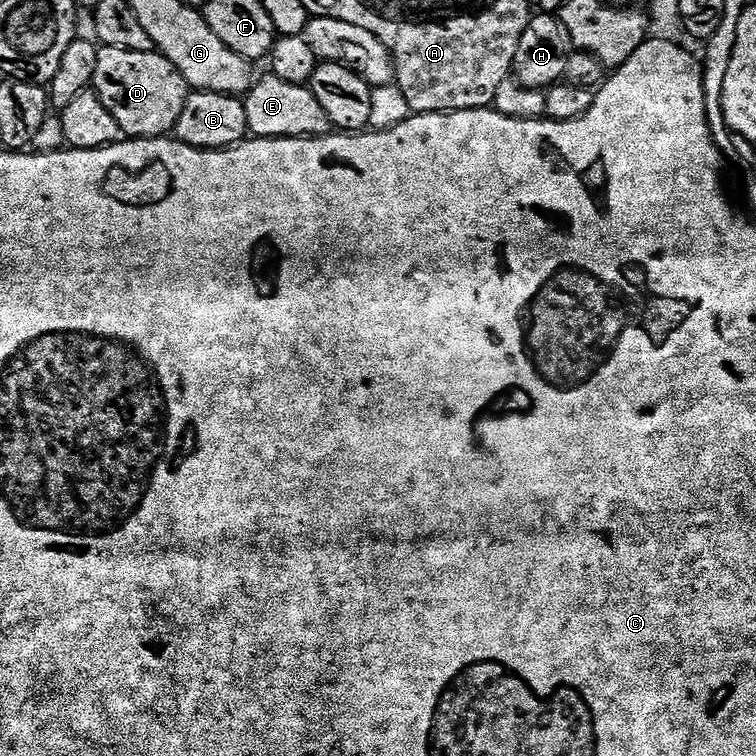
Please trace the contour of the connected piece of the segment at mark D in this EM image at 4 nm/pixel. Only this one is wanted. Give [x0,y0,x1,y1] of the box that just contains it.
[92,47,190,138]

